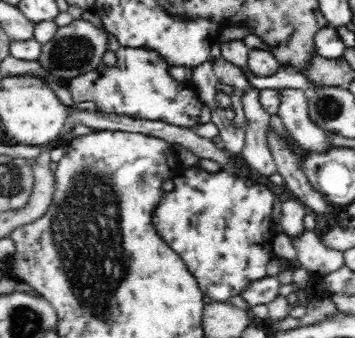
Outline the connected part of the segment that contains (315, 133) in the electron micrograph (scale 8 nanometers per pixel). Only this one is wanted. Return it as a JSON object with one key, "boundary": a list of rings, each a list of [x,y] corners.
{"boundary":[[[283,88],[277,115],[282,120],[289,138],[301,152],[326,152],[331,145],[328,133],[317,127],[309,117],[308,94],[304,90]]]}

